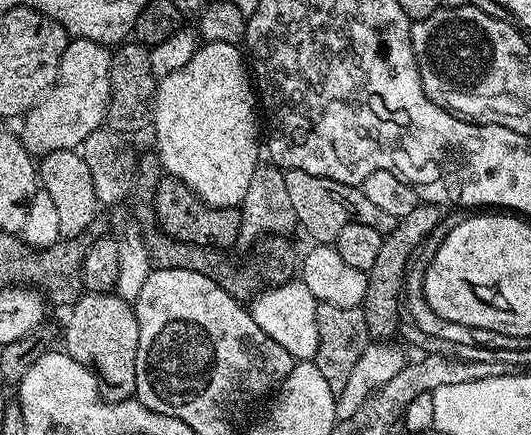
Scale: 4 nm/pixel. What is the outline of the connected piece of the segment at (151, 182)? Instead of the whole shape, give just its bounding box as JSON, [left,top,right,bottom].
[129,150,300,297]

